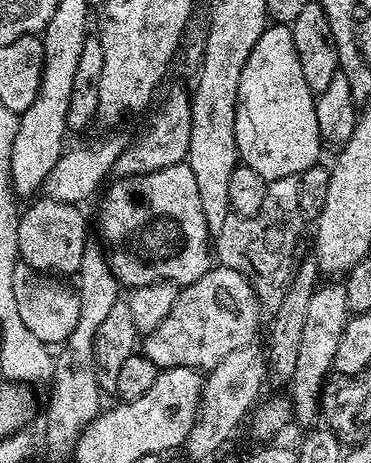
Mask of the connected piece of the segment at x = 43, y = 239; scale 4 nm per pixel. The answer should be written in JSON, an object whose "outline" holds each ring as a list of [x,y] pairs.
{"outline":[[[47,196],[40,197],[35,199],[37,202],[28,211],[20,214],[18,224],[19,261],[24,262],[30,268],[41,270],[43,274],[75,275],[80,269],[84,248],[89,241],[88,222],[84,219],[83,212],[80,211],[83,209],[70,202],[59,202]]]}

